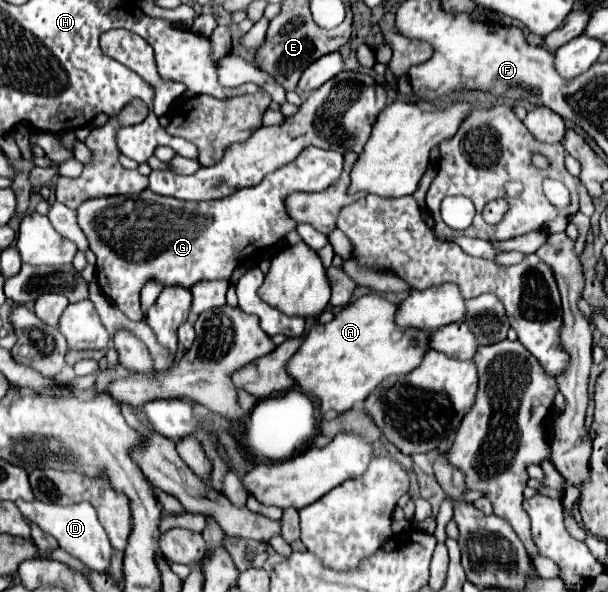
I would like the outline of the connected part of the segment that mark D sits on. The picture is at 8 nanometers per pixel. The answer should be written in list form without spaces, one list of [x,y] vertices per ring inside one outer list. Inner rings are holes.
[[[38,499],[26,503],[26,501],[16,501],[18,509],[22,511],[24,517],[28,517],[32,523],[40,525],[42,531],[50,533],[58,545],[68,551],[72,557],[80,559],[84,565],[92,567],[94,571],[108,571],[110,561],[112,561],[112,545],[110,539],[94,511],[94,507],[88,501],[74,503],[74,505],[56,505],[56,503],[42,503]]]

